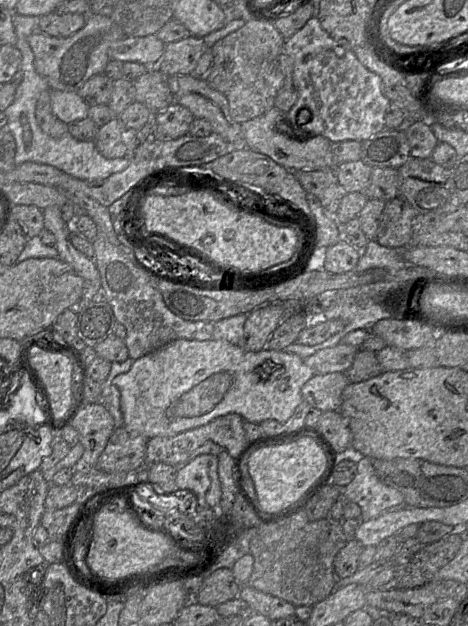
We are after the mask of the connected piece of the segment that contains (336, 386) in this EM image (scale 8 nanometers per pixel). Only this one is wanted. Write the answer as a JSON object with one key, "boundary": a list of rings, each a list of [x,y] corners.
{"boundary":[[[333,372],[327,374],[315,374],[301,388],[303,400],[307,401],[311,407],[321,411],[338,411],[341,406],[341,396],[349,380],[344,372]]]}

